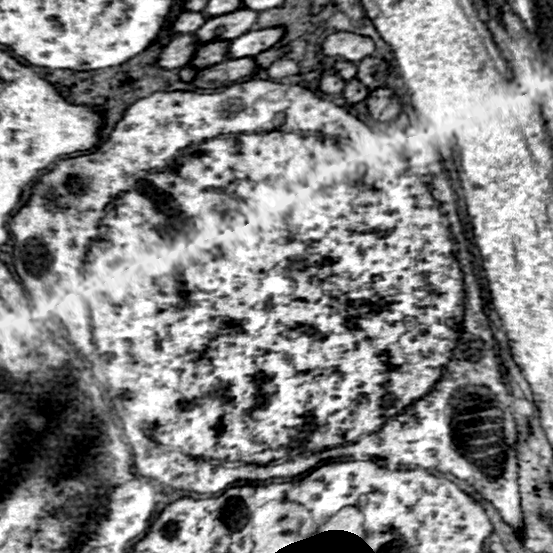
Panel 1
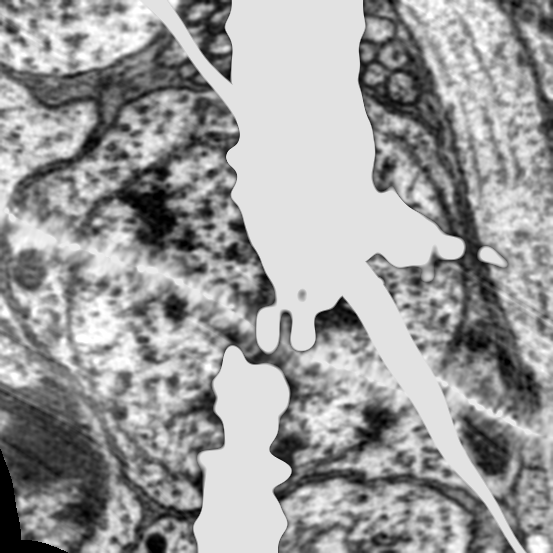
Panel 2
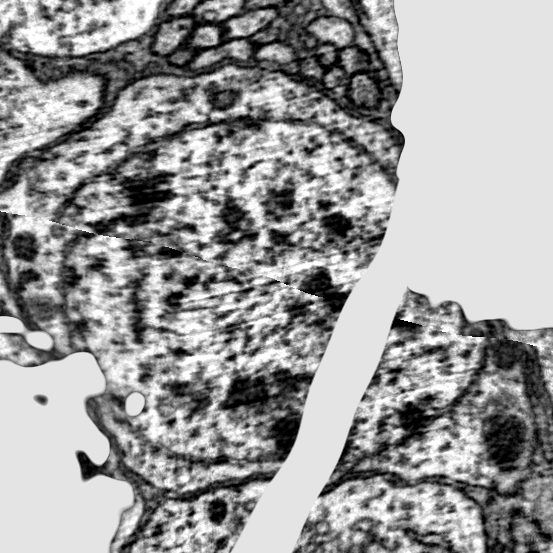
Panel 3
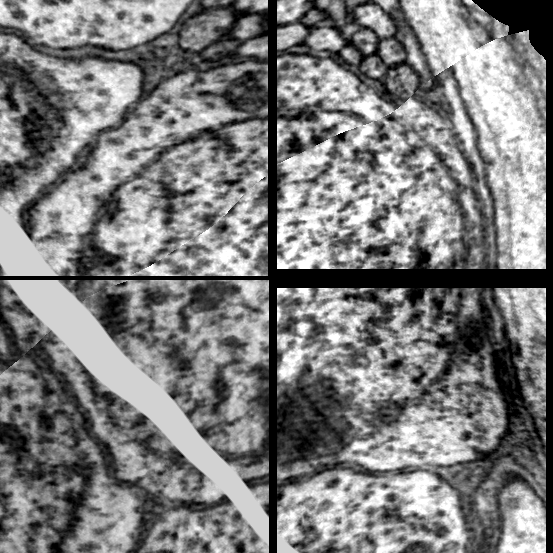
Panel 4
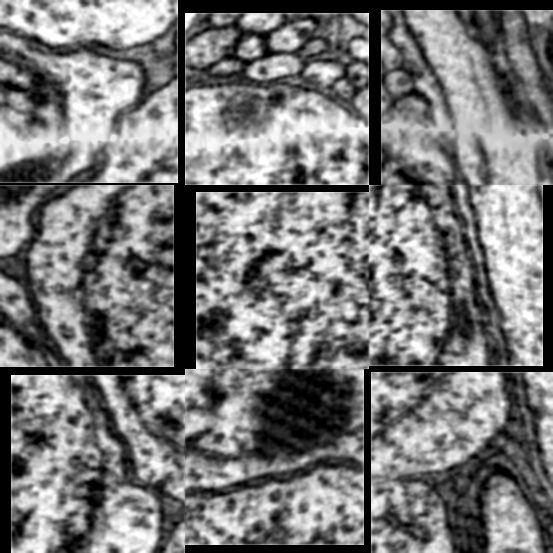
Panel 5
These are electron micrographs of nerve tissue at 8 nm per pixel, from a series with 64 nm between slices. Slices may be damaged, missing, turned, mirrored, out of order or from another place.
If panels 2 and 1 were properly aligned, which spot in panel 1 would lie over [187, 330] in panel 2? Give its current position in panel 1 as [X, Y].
[195, 320]

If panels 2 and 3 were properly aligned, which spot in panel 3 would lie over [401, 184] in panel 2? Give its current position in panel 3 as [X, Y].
[363, 189]

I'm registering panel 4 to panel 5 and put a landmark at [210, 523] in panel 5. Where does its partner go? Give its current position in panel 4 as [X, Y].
[202, 536]

